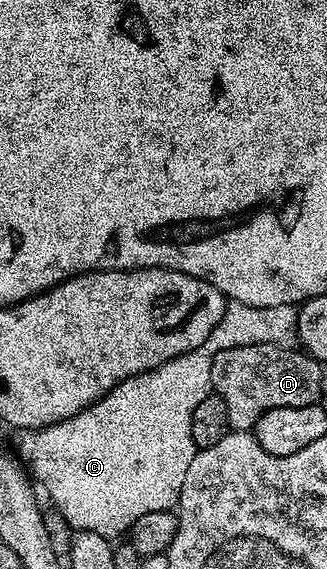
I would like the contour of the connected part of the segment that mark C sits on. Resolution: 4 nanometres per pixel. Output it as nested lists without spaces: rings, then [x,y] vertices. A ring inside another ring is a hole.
[[[237,301],[225,304],[218,327],[210,331],[210,339],[206,339],[202,347],[194,347],[194,351],[178,355],[150,371],[118,383],[106,396],[70,419],[35,430],[28,445],[27,464],[31,476],[37,482],[40,480],[45,491],[52,496],[65,523],[82,533],[97,533],[116,539],[119,533],[127,534],[132,524],[142,519],[142,515],[150,515],[150,511],[175,510],[180,500],[182,479],[186,479],[190,459],[194,459],[197,451],[190,435],[190,419],[194,415],[194,407],[198,407],[198,403],[210,395],[214,355],[234,347],[291,342],[296,332],[297,310],[295,305],[250,307]]]

